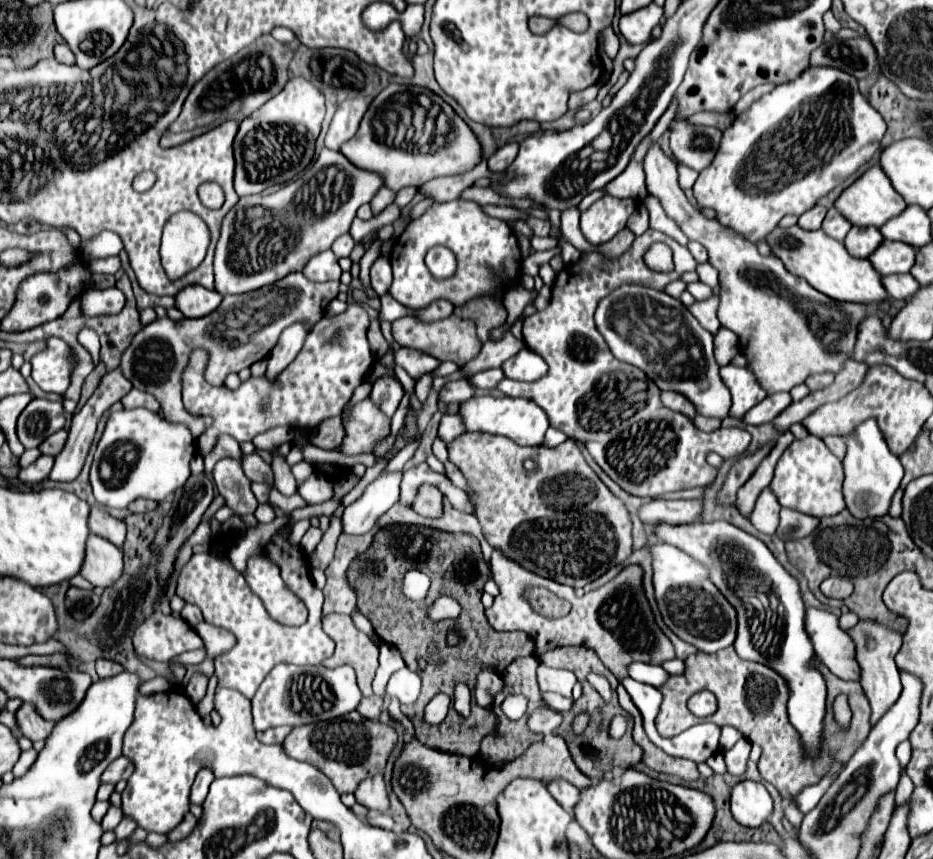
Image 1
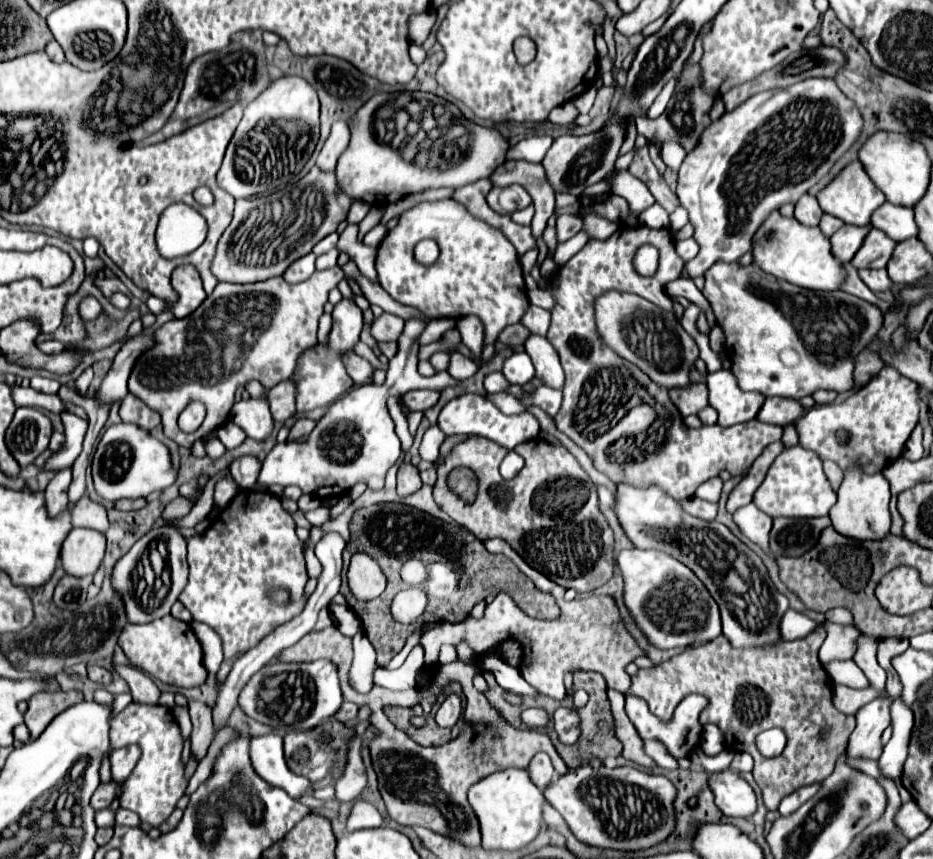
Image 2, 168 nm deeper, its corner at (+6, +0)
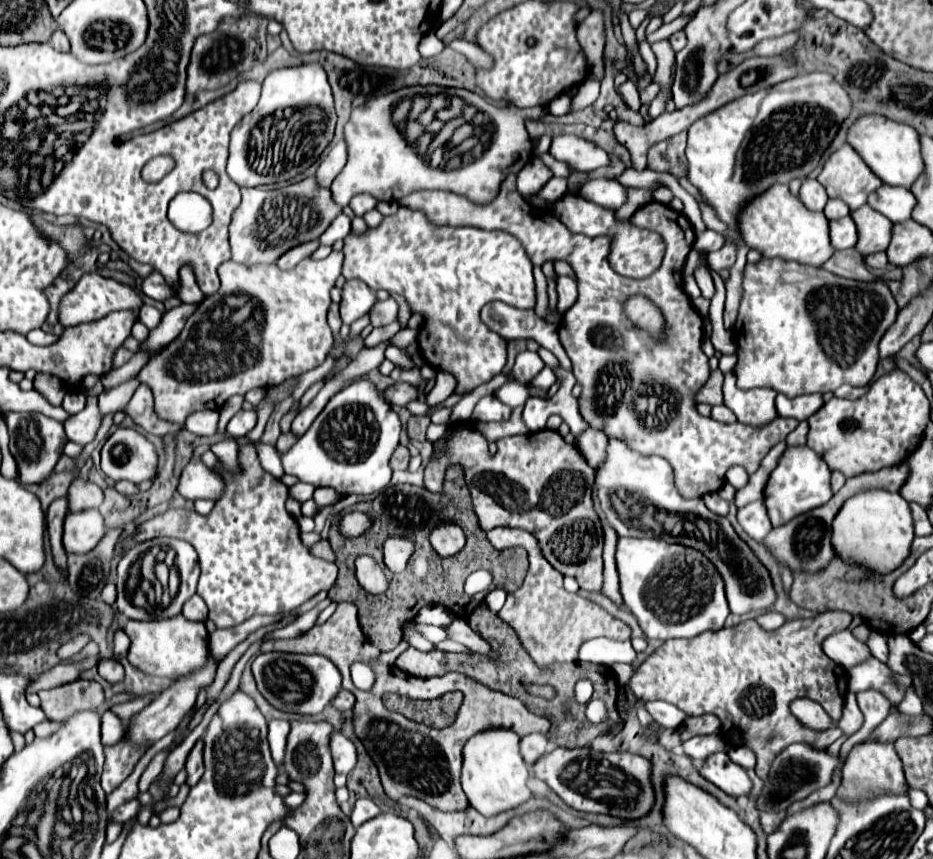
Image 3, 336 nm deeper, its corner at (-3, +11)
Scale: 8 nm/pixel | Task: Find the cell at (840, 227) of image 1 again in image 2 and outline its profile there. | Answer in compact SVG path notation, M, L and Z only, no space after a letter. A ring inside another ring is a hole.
M824 214L822 216L822 220L820 220L820 230L830 238L840 226L844 226L844 222L840 220L840 218L836 218L836 216L830 216L830 214Z

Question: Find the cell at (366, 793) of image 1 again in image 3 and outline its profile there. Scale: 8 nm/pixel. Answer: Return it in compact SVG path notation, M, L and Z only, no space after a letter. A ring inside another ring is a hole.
M335 731L331 737L331 753L335 771L341 775L349 775L357 767L357 749L351 739L347 739L341 731Z

